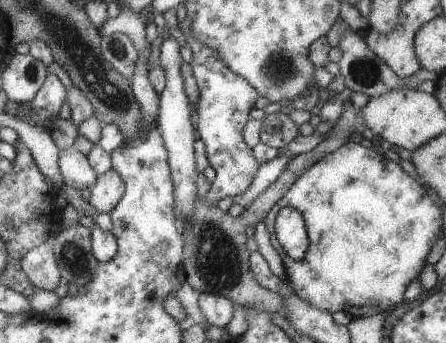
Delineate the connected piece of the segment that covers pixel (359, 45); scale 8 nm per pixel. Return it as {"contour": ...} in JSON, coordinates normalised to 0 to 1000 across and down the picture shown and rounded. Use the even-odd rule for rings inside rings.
{"contour":[[[783,85],[758,134],[767,146],[758,192],[774,227],[774,251],[789,268],[816,268],[827,283],[841,283],[872,262],[924,259],[906,248],[901,224],[796,90]]]}

